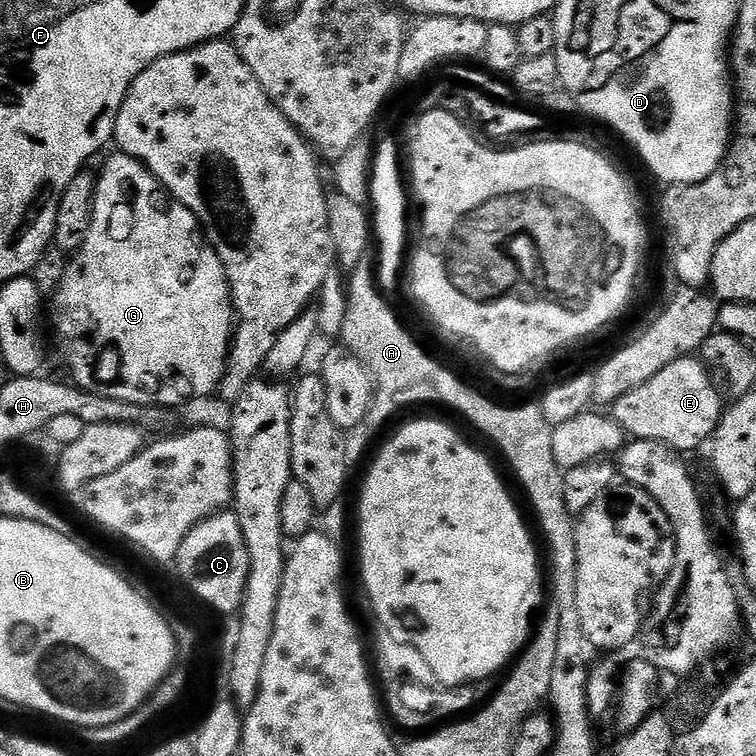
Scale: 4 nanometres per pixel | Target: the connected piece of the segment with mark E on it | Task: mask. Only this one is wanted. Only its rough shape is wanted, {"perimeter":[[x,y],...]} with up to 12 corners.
{"perimeter":[[695,355],[611,405],[629,437],[677,453],[715,437],[726,411]]}

